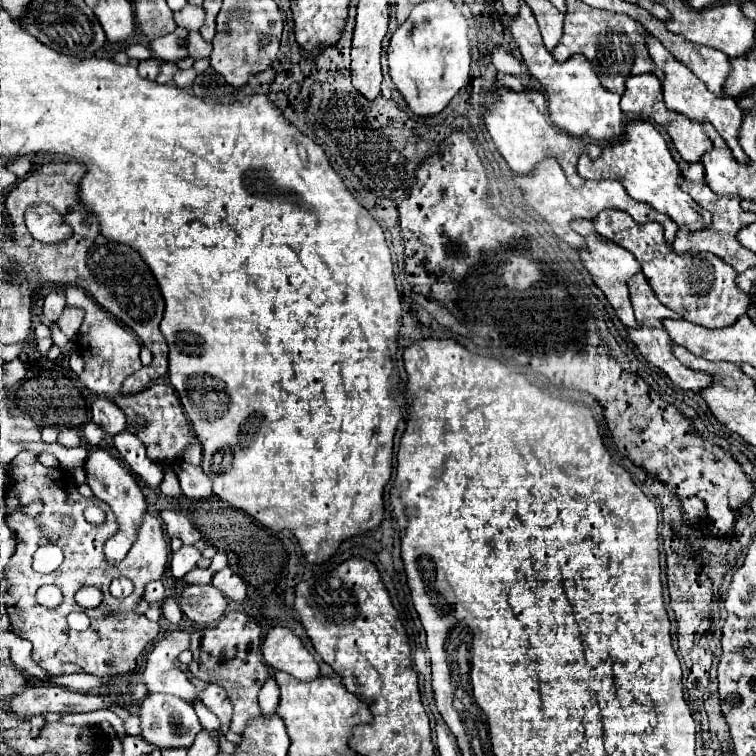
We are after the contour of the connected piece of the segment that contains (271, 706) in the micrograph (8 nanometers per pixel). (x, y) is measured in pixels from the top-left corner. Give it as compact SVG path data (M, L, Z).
M270 675L260 689L260 709L262 713L276 713L276 705L278 705L278 685Z

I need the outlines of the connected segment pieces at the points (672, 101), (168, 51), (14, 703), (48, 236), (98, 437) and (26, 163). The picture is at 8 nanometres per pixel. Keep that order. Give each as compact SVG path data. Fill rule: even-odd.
M648 35L646 37L646 47L648 47L648 53L652 57L652 61L664 71L664 83L662 83L662 89L664 89L664 103L668 105L668 109L676 111L676 113L684 113L686 117L690 119L696 119L696 121L710 121L714 125L714 129L720 133L720 137L728 143L728 147L732 149L734 157L738 163L748 163L748 157L746 153L742 151L740 143L738 143L738 137L736 137L736 131L740 129L740 121L742 121L742 111L736 103L736 99L724 95L716 95L716 93L710 93L708 89L704 89L704 83L686 67L682 65L680 61L676 61L662 45L660 41L656 41L656 37Z
M178 27L174 33L152 41L150 47L152 47L152 51L156 53L158 59L162 59L162 61L176 61L176 59L182 59L182 57L188 55L188 51L186 51L186 37L188 37L188 31Z
M60 685L48 687L26 687L24 693L10 701L10 711L20 719L30 719L44 713L90 713L96 709L106 709L116 699L102 695L82 695Z
M34 205L26 211L26 227L34 239L42 243L54 243L68 239L72 235L72 227L64 221L64 217L52 205Z
M88 421L84 425L84 437L88 439L90 445L98 445L102 439L104 439L104 431L94 423L94 421Z
M20 157L20 159L14 159L14 161L10 161L8 163L8 169L18 177L18 179L22 179L28 171L30 171L30 159L28 157Z

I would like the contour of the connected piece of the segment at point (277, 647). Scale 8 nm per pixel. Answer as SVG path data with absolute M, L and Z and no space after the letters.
M274 627L262 641L262 655L266 651L266 665L286 671L300 681L310 681L320 675L318 663L306 651L302 641L286 627Z

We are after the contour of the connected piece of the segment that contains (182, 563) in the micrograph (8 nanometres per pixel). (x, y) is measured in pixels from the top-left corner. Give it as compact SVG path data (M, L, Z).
M182 545L178 551L170 555L170 569L176 579L182 579L190 569L196 567L196 561L202 557L202 553L196 547Z

